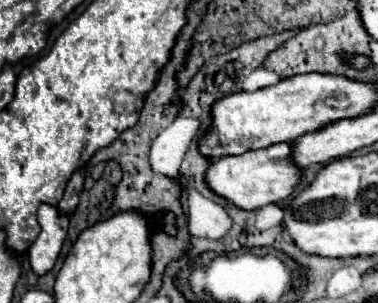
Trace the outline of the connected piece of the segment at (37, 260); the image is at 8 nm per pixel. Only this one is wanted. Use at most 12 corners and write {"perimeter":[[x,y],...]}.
{"perimeter":[[39,206],[41,232],[29,246],[35,274],[53,268],[69,214]]}

